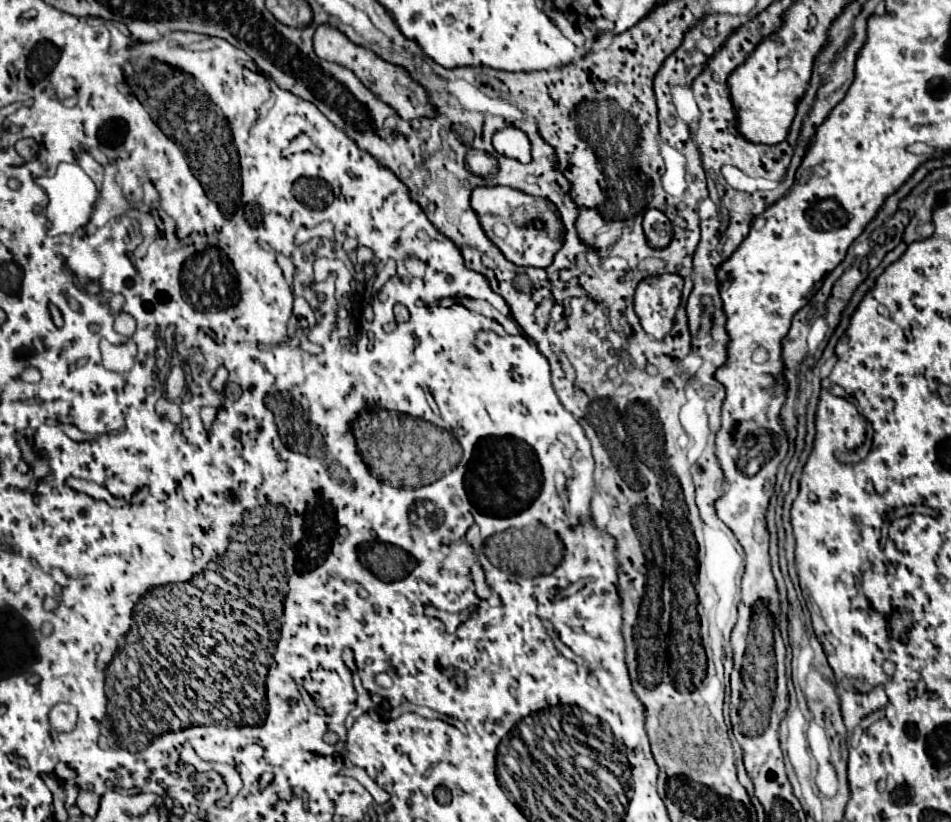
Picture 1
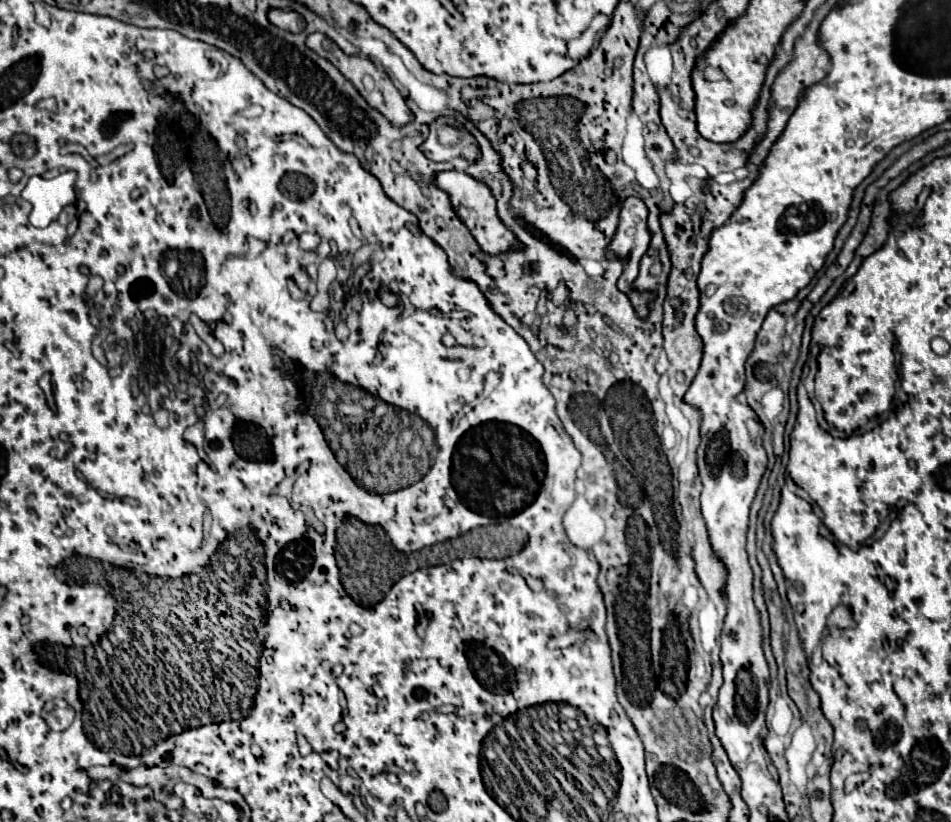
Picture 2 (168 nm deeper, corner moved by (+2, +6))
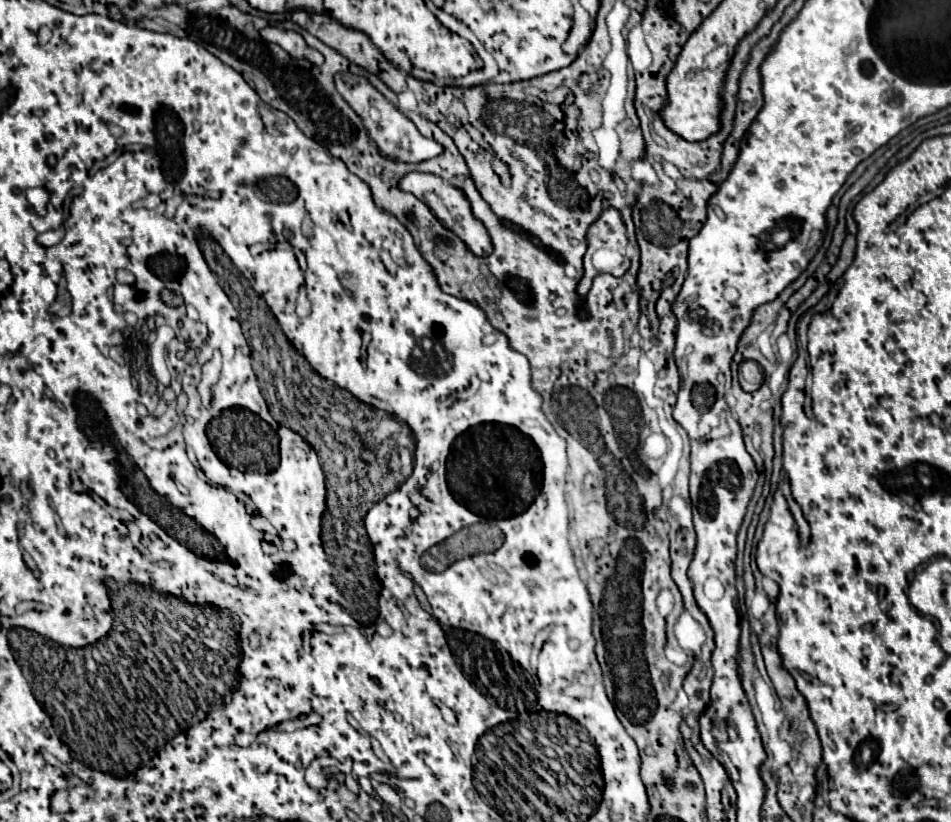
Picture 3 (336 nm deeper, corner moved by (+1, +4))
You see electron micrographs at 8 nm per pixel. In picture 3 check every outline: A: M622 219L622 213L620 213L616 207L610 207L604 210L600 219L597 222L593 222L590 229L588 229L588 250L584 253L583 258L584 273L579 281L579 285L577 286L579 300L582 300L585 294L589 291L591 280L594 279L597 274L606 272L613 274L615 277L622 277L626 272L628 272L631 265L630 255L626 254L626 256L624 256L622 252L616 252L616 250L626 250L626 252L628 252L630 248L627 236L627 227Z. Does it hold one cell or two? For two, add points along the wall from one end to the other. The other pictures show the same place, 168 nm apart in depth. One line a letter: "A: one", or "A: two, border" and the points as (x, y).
A: one

